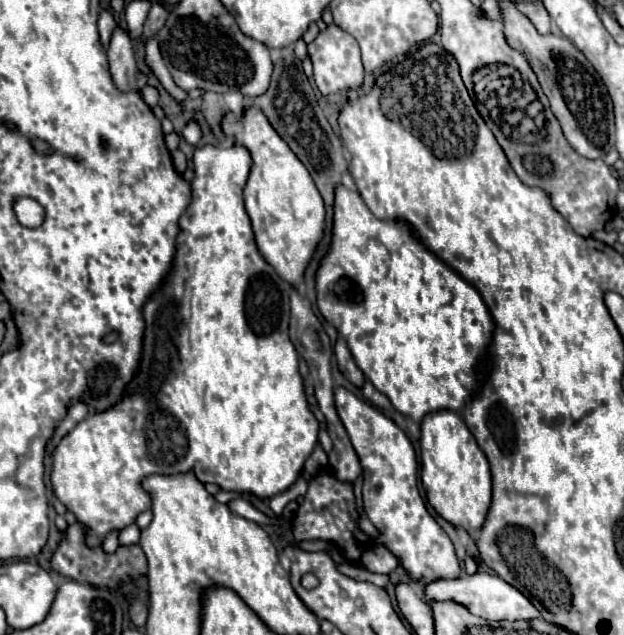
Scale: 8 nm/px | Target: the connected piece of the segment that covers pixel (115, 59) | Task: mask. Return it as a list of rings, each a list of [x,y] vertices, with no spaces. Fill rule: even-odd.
[[[120,27],[114,31],[106,55],[110,63],[110,75],[118,91],[128,93],[128,91],[140,91],[144,87],[144,81],[148,81],[150,73],[141,75],[143,79],[136,77],[136,59],[132,43],[126,31],[122,31]]]

